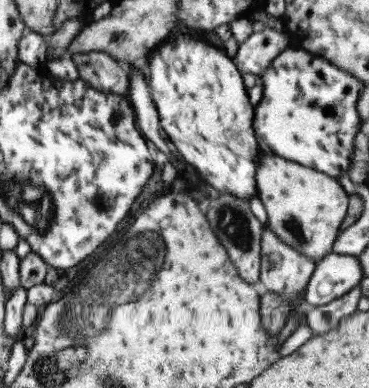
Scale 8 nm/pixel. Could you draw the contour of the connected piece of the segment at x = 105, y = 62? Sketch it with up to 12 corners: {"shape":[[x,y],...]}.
{"shape":[[103,52],[70,56],[78,77],[103,93],[127,96],[128,75]]}

